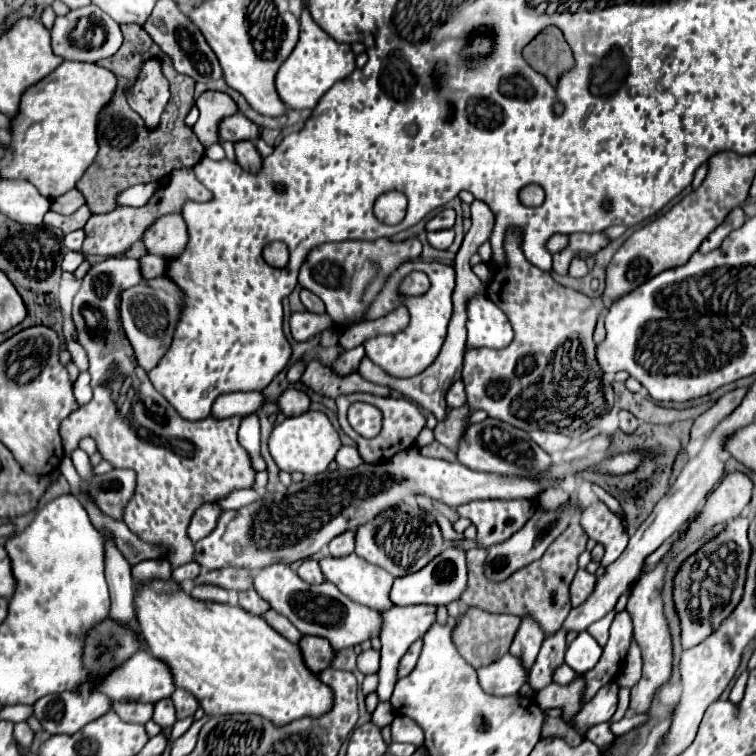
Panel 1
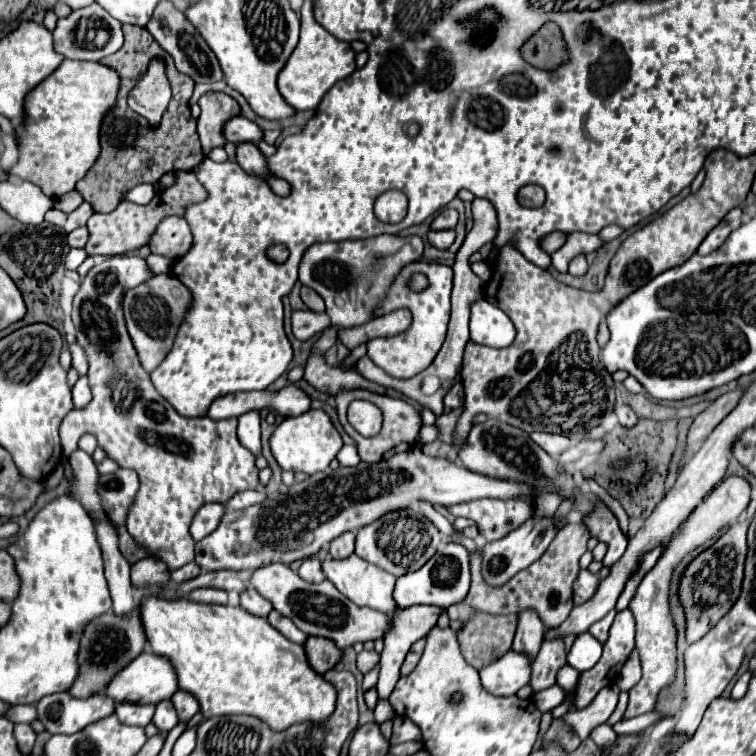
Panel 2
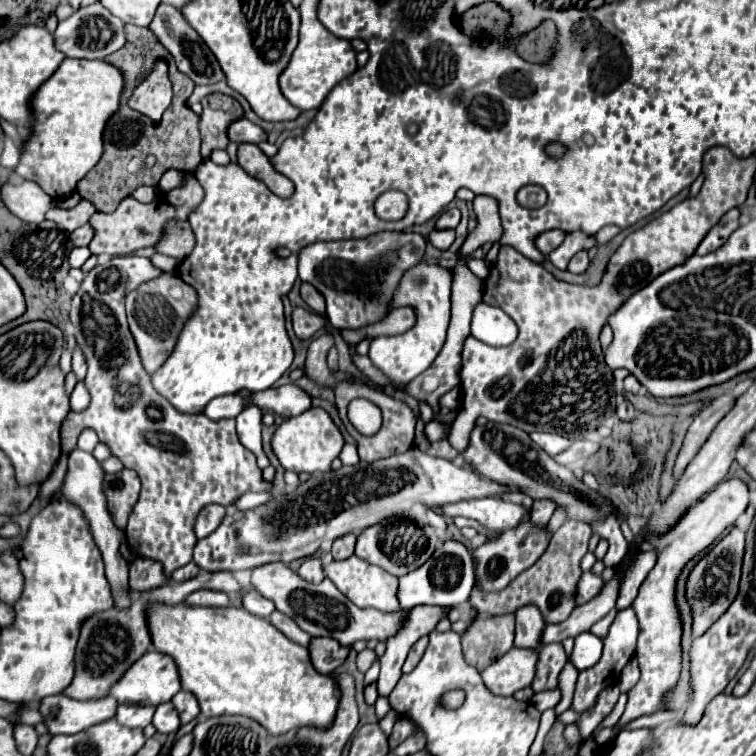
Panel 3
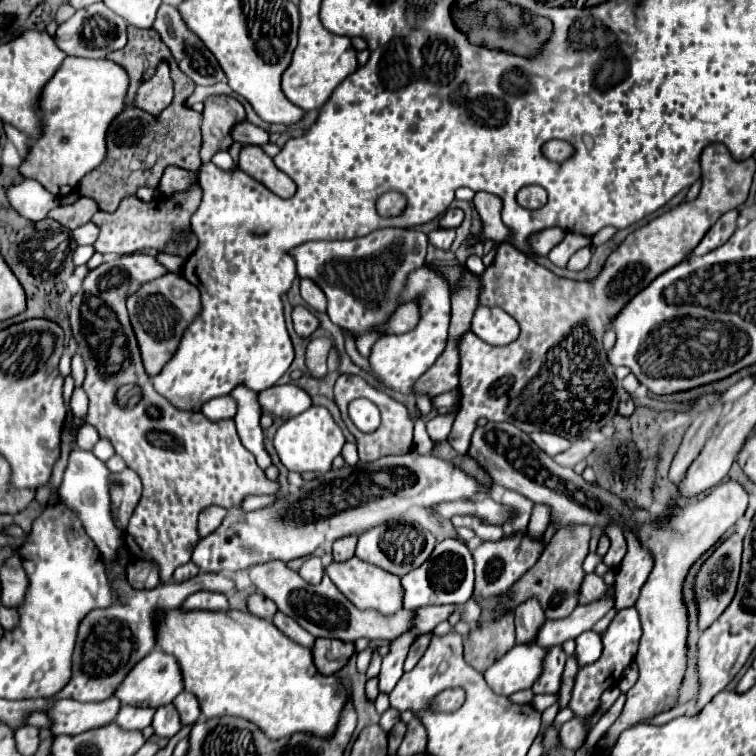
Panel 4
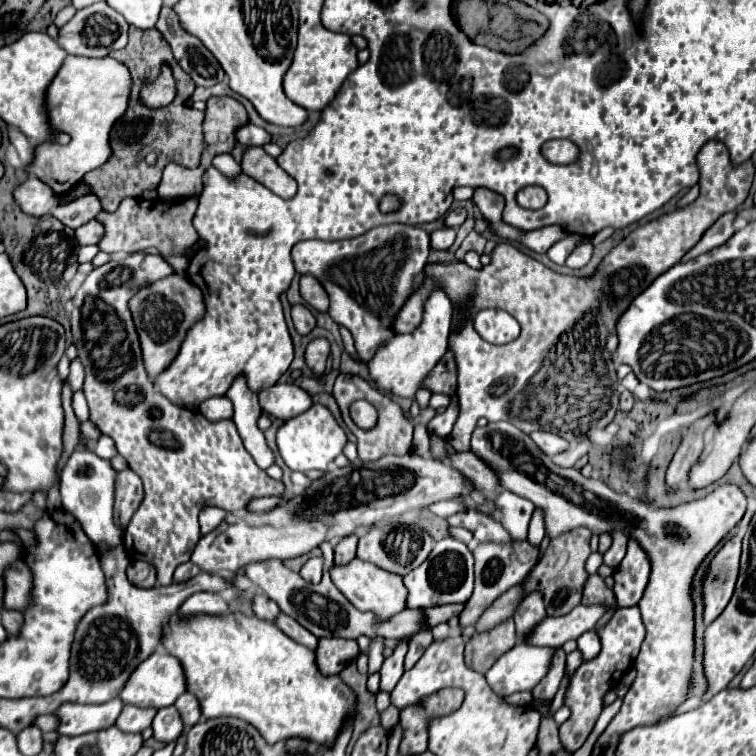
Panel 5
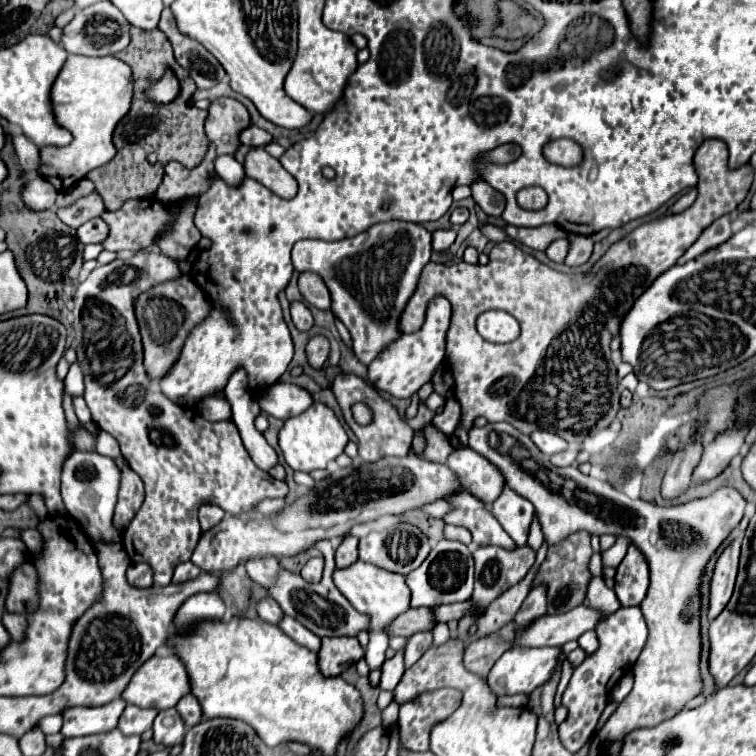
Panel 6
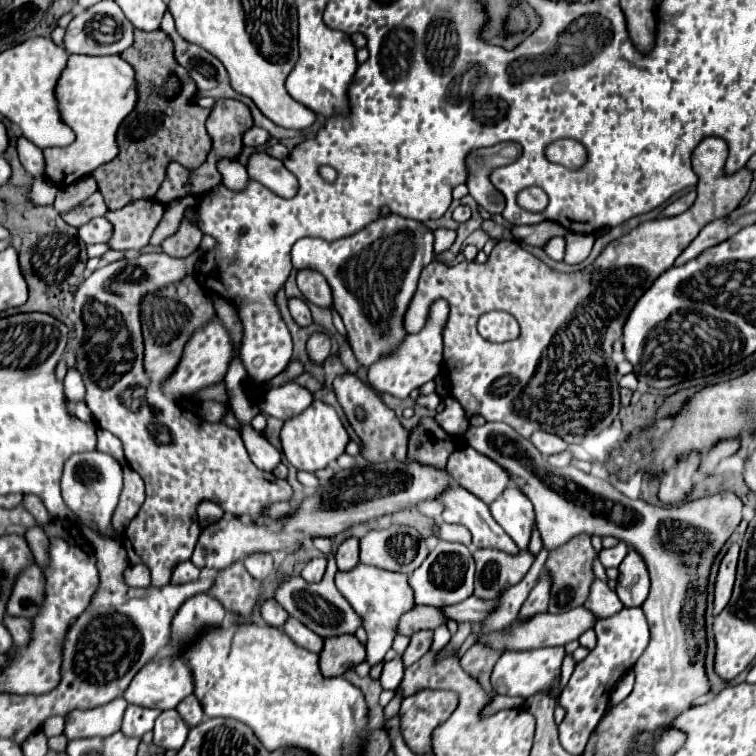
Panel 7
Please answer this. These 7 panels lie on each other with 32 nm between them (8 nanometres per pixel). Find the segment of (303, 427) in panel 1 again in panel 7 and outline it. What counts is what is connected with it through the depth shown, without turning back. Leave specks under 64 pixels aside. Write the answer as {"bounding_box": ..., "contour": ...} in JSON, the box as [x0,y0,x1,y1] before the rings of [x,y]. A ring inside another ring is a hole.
{"bounding_box":[280,400,350,472],"contour":[[[316,400],[302,414],[286,420],[282,426],[282,432],[280,432],[280,444],[282,444],[284,458],[296,470],[306,470],[306,472],[316,472],[320,468],[326,468],[330,462],[334,462],[340,454],[344,454],[348,440],[350,438],[338,418],[336,410],[320,400]]]}

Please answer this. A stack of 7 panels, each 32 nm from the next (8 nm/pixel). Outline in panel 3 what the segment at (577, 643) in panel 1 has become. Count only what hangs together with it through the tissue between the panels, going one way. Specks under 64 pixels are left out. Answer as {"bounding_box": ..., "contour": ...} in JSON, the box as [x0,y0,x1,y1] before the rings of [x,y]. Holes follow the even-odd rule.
{"bounding_box":[568,632,602,670],"contour":[[[584,632],[584,634],[576,636],[574,650],[568,660],[578,670],[586,670],[586,668],[592,668],[600,660],[600,654],[602,654],[602,640],[592,636],[590,632]]]}

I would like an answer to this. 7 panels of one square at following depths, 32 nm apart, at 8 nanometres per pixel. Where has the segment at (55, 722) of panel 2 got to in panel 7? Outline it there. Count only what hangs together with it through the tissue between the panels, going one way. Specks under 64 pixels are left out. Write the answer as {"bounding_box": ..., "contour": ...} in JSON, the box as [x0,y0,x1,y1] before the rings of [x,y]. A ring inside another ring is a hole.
{"bounding_box":[64,698,128,740],"contour":[[[116,698],[104,706],[90,710],[72,710],[66,716],[64,736],[68,740],[74,738],[90,738],[90,736],[110,736],[120,730],[120,720],[128,702],[124,698]]]}

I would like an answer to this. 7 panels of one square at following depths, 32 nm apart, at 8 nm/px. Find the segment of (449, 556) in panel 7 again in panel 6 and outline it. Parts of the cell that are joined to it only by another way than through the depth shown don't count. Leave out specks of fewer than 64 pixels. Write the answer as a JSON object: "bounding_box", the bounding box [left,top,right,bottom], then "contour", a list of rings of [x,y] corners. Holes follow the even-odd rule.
{"bounding_box":[406,540,474,608],"contour":[[[440,540],[428,558],[406,576],[406,584],[410,588],[410,608],[426,606],[434,608],[440,604],[454,604],[464,602],[472,596],[472,584],[474,584],[474,558],[466,544],[454,542],[454,540]]]}

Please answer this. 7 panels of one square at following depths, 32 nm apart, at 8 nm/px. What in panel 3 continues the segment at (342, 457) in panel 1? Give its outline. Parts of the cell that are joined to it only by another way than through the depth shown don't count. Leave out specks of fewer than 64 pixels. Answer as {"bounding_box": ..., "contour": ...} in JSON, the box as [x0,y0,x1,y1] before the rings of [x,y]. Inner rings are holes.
{"bounding_box":[338,444,360,466],"contour":[[[346,444],[346,446],[342,448],[342,452],[338,454],[338,458],[340,458],[340,462],[342,462],[344,466],[354,466],[354,464],[358,464],[358,460],[360,460],[354,444]]]}

